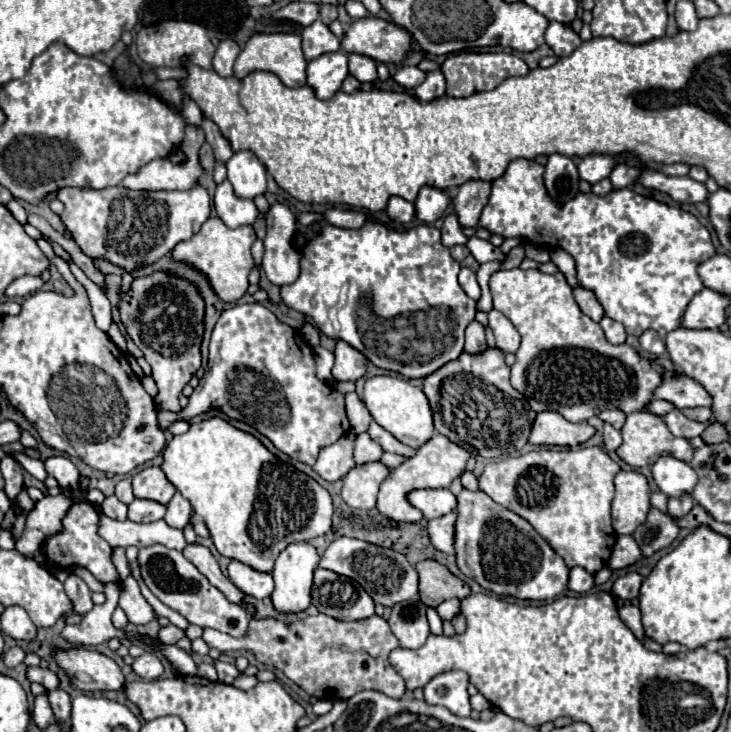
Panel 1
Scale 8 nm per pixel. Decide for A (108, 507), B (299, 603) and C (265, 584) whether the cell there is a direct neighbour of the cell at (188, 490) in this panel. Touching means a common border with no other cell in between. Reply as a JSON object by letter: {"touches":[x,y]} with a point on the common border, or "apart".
{"A":"apart","B":{"touches":[283,550]},"C":{"touches":[250,566]}}

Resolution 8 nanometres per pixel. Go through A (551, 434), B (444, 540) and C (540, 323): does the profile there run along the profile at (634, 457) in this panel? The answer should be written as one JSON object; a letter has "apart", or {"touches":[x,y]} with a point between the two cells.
{"A":"apart","B":"apart","C":{"touches":[636,411]}}

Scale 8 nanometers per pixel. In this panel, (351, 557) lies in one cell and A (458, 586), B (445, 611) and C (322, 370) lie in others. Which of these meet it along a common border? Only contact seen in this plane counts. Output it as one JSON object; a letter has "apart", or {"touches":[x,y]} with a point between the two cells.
{"A":{"touches":[418,581]},"B":"apart","C":"apart"}

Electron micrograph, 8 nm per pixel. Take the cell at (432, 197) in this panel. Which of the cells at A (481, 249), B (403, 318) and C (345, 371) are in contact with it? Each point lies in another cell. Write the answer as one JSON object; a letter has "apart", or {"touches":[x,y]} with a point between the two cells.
{"A":"apart","B":{"touches":[424,223]},"C":"apart"}

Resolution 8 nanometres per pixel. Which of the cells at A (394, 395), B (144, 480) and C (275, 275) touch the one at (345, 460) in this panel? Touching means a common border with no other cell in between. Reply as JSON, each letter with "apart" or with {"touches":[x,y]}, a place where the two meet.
{"A":"apart","B":"apart","C":"apart"}

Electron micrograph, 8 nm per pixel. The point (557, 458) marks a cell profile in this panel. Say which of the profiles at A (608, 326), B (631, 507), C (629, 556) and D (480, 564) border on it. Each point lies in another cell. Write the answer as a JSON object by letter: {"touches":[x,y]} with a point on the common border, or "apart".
{"A":"apart","B":{"touches":[611,502]},"C":{"touches":[611,549]},"D":{"touches":[529,523]}}

